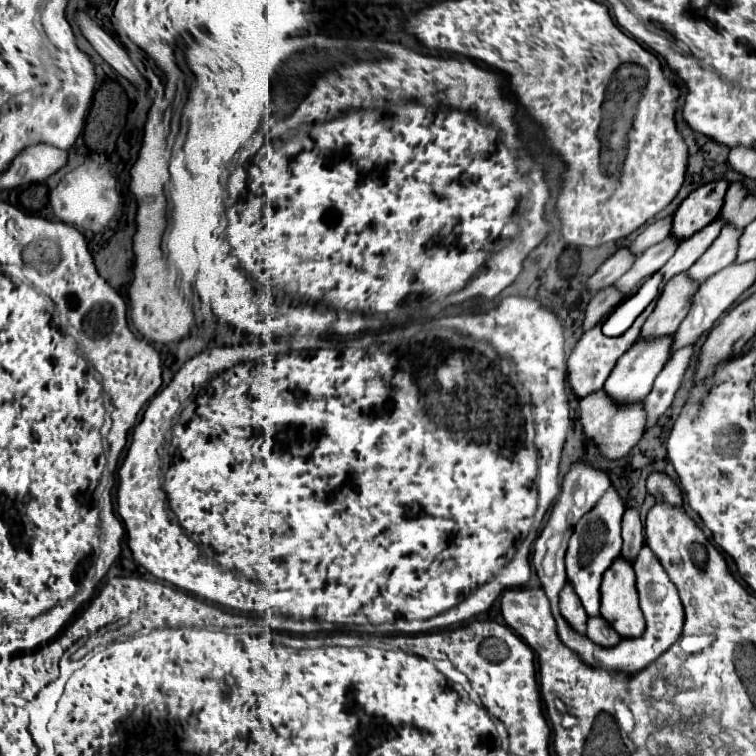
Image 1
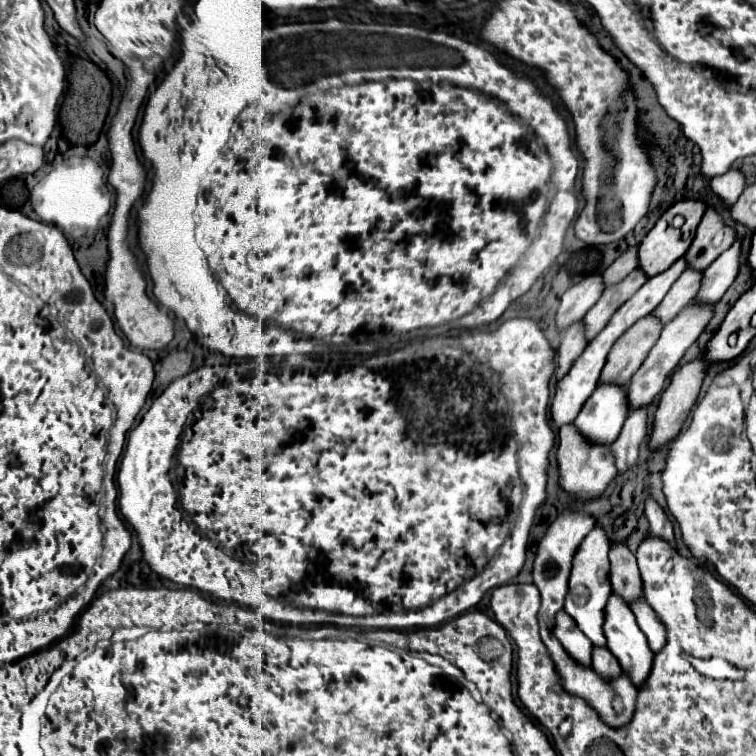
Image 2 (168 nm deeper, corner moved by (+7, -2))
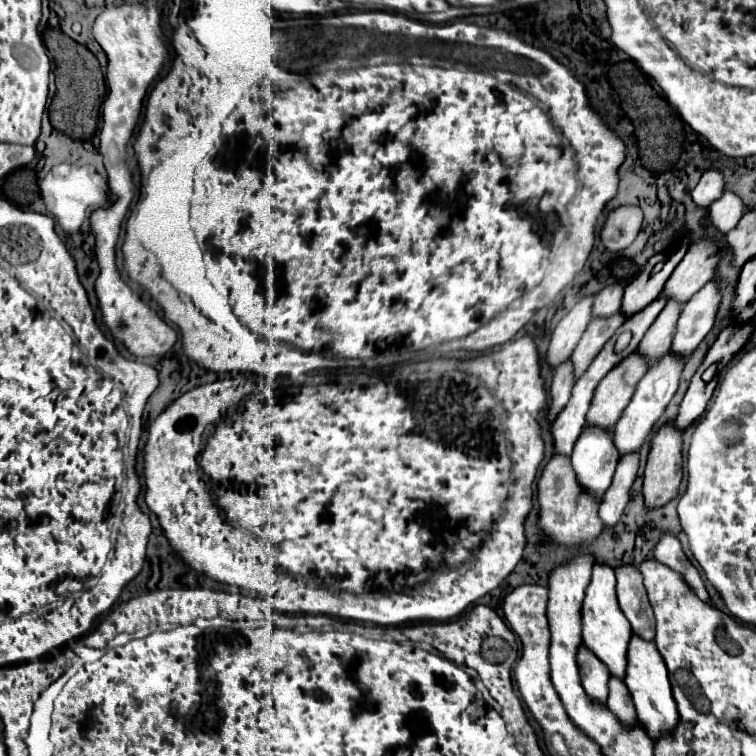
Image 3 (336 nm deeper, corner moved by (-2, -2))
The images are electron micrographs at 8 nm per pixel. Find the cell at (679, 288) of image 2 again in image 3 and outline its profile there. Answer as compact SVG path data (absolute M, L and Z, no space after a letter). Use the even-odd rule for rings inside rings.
M667 303L665 309L655 319L653 327L649 327L643 341L639 343L637 351L649 359L649 365L653 365L661 355L669 351L669 339L673 339L677 315L681 315L681 303Z

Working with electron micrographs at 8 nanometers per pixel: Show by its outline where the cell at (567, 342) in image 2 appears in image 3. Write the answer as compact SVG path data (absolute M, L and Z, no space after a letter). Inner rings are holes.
M567 359L561 367L555 369L555 377L551 383L551 405L547 411L549 421L555 419L555 415L567 405L569 397L571 397L571 389L575 385L575 375L573 375L573 361Z

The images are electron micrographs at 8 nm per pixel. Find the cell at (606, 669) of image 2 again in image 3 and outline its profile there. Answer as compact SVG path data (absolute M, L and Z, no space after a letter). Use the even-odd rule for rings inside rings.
M609 679L609 699L607 699L609 709L615 713L615 717L625 723L631 725L635 723L635 707L633 701L629 699L629 689L623 685L623 679Z

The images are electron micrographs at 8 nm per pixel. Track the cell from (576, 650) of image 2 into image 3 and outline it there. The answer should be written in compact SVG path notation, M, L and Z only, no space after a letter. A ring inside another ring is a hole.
M581 645L577 653L577 665L587 695L599 703L605 703L609 693L607 689L609 671L605 671L605 663L601 663L601 659L597 659L595 655L589 655L589 651L585 651L585 645Z

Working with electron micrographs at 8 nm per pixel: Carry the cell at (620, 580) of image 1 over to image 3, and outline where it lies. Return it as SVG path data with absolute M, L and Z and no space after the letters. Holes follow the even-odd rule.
M631 635L629 641L629 667L625 671L625 685L629 687L629 693L633 697L635 709L637 709L637 719L645 725L647 733L651 739L659 739L661 735L669 733L677 725L677 705L671 695L671 685L667 677L667 667L661 657L661 653L655 647L655 641L645 643L645 639L637 639Z

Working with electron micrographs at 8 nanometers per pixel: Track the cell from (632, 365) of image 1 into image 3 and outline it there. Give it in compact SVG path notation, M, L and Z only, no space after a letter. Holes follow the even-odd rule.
M585 427L581 439L577 439L577 447L573 447L571 461L581 487L595 497L603 497L619 461L613 447L613 431L605 433Z

